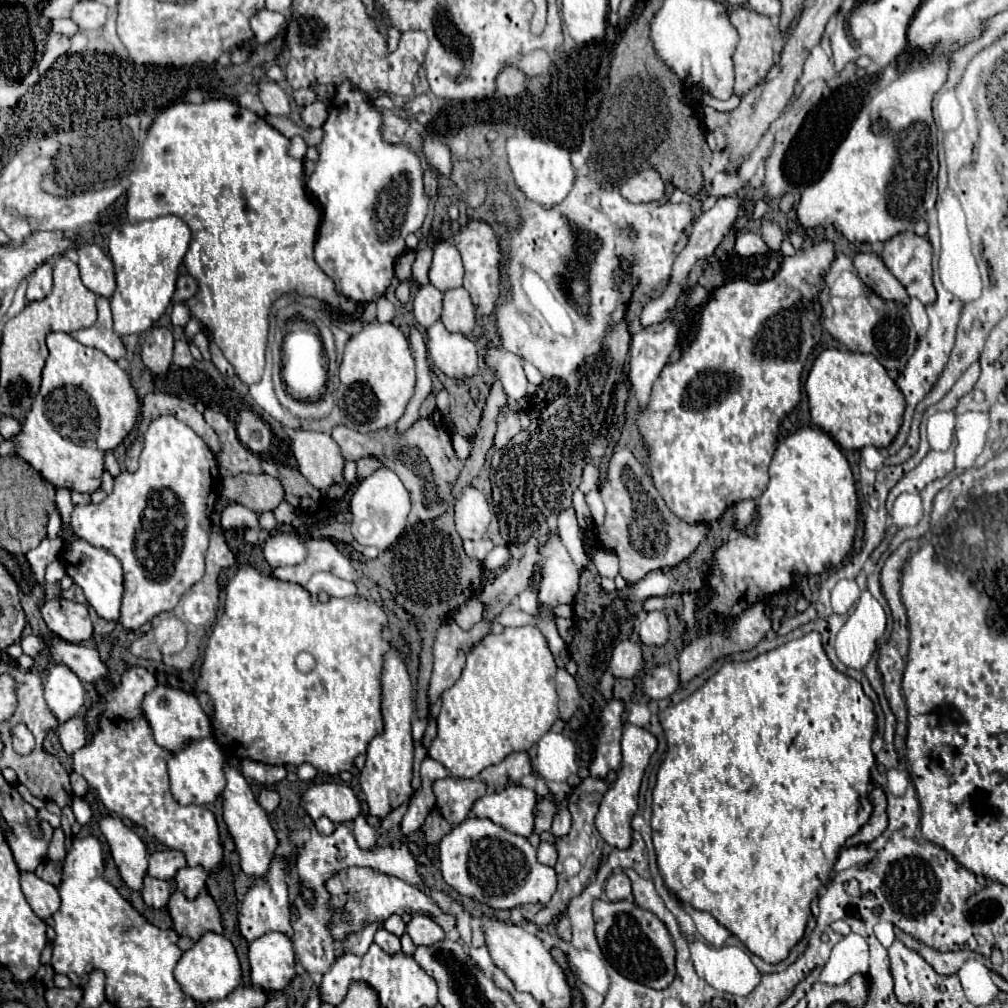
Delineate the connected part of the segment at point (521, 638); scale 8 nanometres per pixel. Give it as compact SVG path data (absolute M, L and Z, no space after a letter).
M506 627L500 635L486 635L472 647L462 677L442 695L438 713L438 735L428 749L428 755L440 761L452 777L476 777L488 765L496 765L506 755L528 751L550 731L558 719L558 693L556 693L556 663L548 649L544 635L536 627Z

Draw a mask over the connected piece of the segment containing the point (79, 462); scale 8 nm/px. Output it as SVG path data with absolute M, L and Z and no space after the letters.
M48 333L46 347L50 351L44 371L38 397L34 399L32 411L22 423L20 435L16 441L16 453L30 461L42 477L46 477L54 487L70 485L82 493L92 493L100 487L100 475L104 471L104 451L116 449L124 437L132 431L138 415L138 397L130 385L128 375L118 367L116 361L110 361L102 351L86 347L74 341L68 333Z

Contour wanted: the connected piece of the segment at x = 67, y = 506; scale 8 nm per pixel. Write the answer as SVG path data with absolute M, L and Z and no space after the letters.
M66 487L56 489L56 507L58 507L60 515L62 515L62 521L68 525L70 523L70 513L72 513L74 505L70 501L70 491Z

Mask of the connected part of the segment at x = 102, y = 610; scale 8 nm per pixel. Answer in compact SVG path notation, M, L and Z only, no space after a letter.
M72 537L70 543L62 549L60 561L66 569L66 575L82 587L88 603L94 607L94 611L108 619L108 621L118 621L118 605L122 601L122 565L120 561L106 549L94 547L88 541L80 537Z

